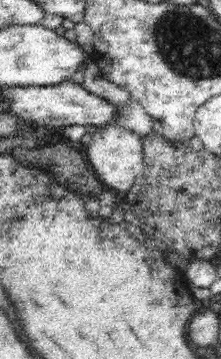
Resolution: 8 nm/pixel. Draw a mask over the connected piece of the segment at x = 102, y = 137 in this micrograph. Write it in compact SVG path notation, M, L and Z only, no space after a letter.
M114 123L97 128L96 132L91 136L91 141L83 148L88 155L90 164L98 173L98 179L107 190L115 194L127 193L135 184L138 176L142 175L145 168L141 137L125 128L116 126Z

